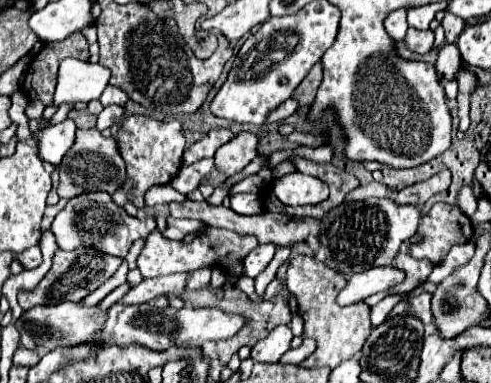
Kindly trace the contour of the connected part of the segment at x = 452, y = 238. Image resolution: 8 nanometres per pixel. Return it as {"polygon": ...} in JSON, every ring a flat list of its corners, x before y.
{"polygon":[[437,202,421,218,417,228,417,236,421,240,409,246,409,254,413,258,427,258,433,264,441,264,451,246,465,240,465,232,467,240,471,240,473,224,463,214,463,210,457,204,451,206,445,202]]}

